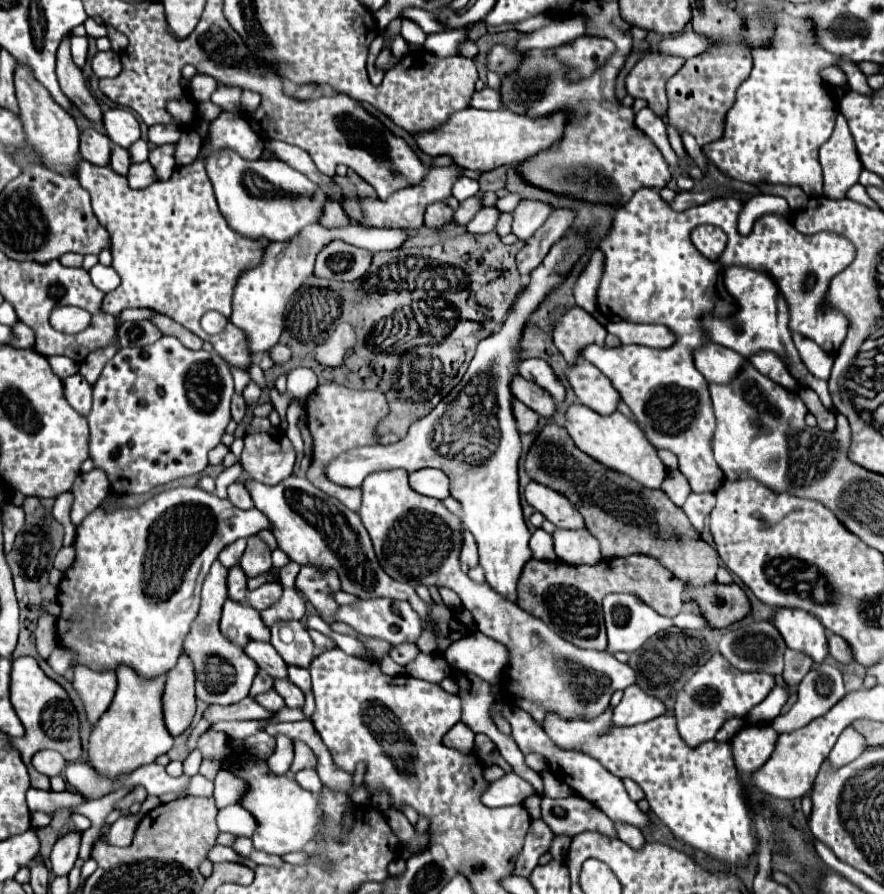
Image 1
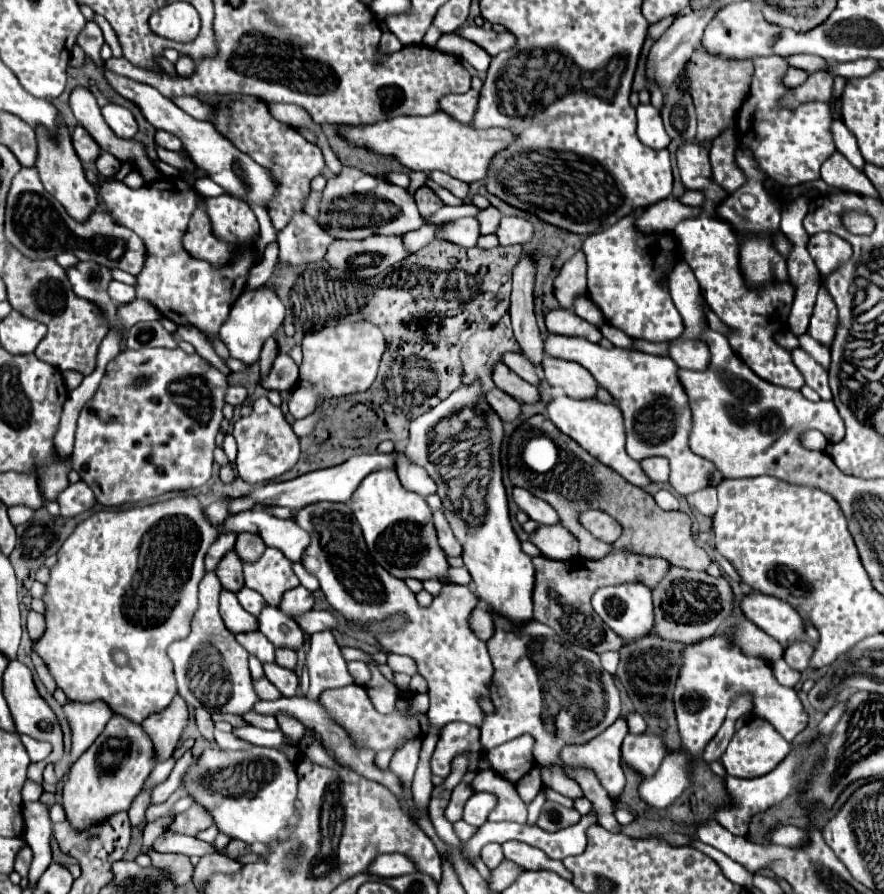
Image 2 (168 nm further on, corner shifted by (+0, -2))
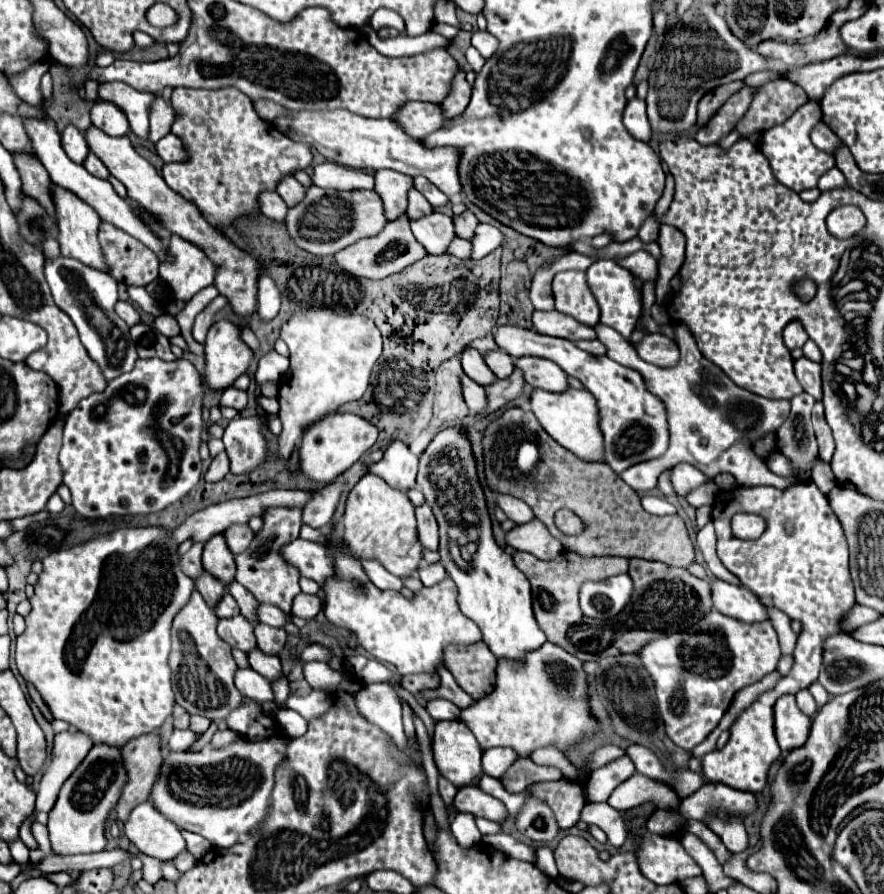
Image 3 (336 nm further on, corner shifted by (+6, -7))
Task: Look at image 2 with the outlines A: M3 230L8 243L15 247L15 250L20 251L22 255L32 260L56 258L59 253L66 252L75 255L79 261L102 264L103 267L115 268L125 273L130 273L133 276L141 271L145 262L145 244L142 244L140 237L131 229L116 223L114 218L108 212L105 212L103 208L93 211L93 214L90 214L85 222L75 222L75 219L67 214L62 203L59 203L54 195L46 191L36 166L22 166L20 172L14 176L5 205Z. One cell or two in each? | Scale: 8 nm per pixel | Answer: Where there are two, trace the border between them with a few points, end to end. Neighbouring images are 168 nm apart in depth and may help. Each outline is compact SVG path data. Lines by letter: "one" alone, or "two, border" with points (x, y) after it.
A: one

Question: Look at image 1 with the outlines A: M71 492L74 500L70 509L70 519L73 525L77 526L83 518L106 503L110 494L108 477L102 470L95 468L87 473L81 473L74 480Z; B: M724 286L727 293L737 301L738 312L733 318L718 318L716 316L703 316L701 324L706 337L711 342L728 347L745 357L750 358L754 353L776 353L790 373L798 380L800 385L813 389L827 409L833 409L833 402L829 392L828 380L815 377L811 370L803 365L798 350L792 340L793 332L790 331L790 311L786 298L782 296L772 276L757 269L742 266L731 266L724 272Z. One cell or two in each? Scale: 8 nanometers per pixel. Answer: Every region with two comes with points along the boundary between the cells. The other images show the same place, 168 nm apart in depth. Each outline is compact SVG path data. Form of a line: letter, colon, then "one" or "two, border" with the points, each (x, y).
A: one
B: one

